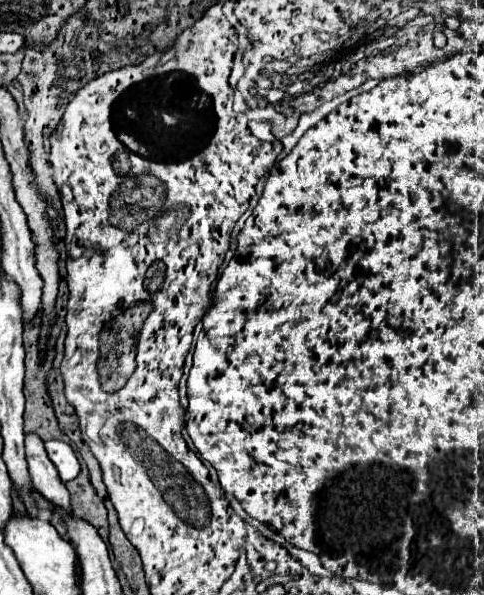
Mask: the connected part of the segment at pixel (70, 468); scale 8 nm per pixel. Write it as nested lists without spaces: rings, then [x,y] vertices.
[[[47,441],[45,443],[45,451],[49,455],[49,459],[53,461],[53,465],[59,471],[59,477],[63,483],[75,479],[79,475],[79,461],[73,453],[73,449],[63,443],[63,441]]]

